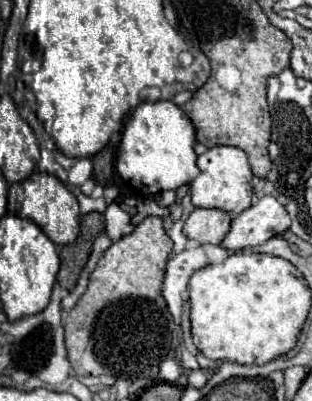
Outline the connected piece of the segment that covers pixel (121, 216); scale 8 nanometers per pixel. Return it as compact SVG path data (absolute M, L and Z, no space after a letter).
M110 203L104 211L106 217L106 233L112 241L118 241L122 235L128 235L134 225L130 225L130 215L126 211L122 211L116 203Z

